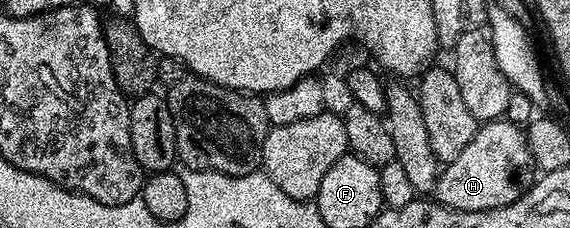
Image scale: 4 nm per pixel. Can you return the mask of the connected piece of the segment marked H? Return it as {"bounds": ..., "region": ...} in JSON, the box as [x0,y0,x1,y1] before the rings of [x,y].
{"bounds":[432,121,536,211],"region":[[[486,121],[479,126],[472,141],[468,141],[468,145],[460,153],[460,157],[456,157],[456,161],[445,164],[444,169],[439,170],[432,195],[437,202],[452,209],[491,211],[497,207],[512,205],[520,196],[530,190],[535,179],[536,164],[530,152],[530,144],[526,142],[525,130],[514,123]]]}

